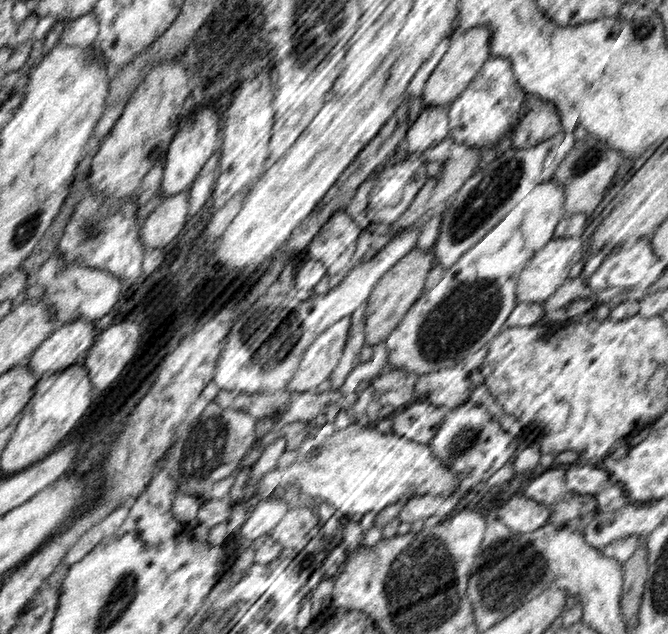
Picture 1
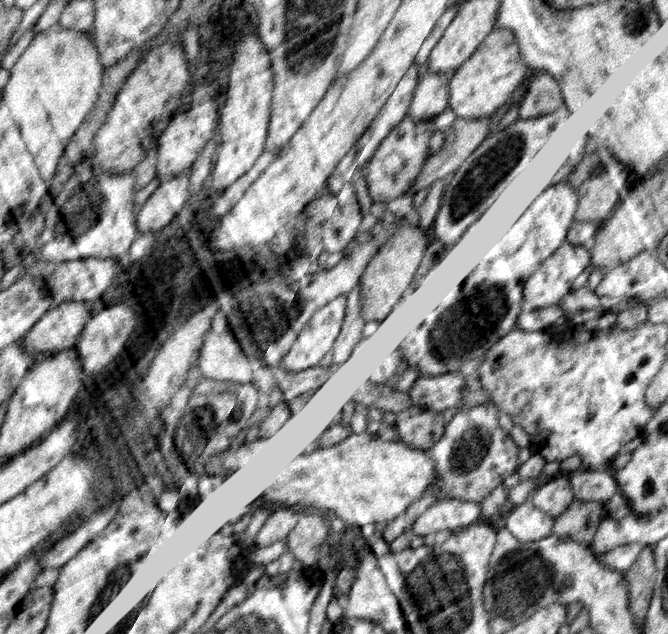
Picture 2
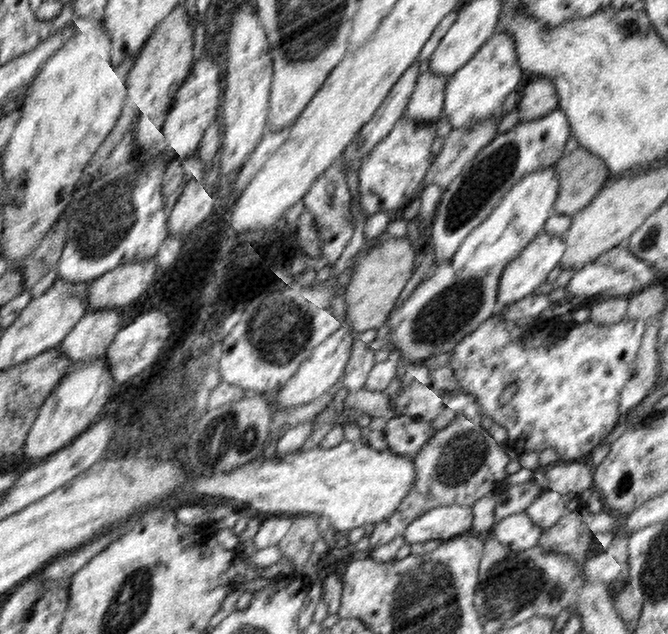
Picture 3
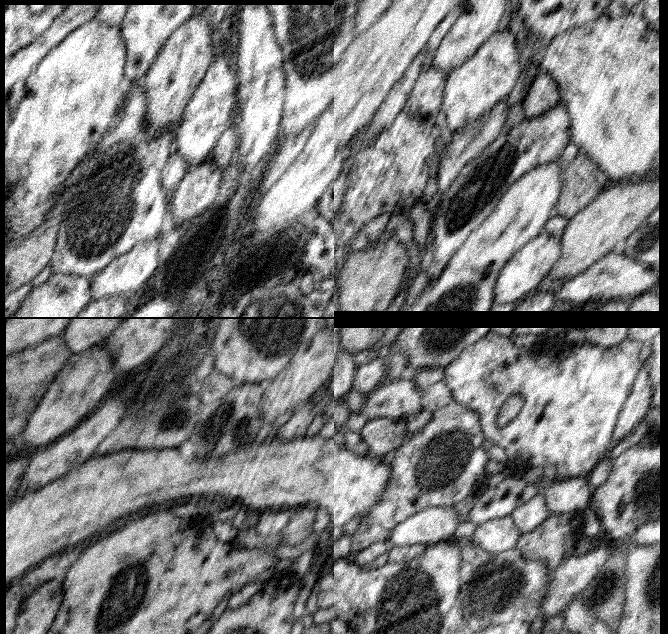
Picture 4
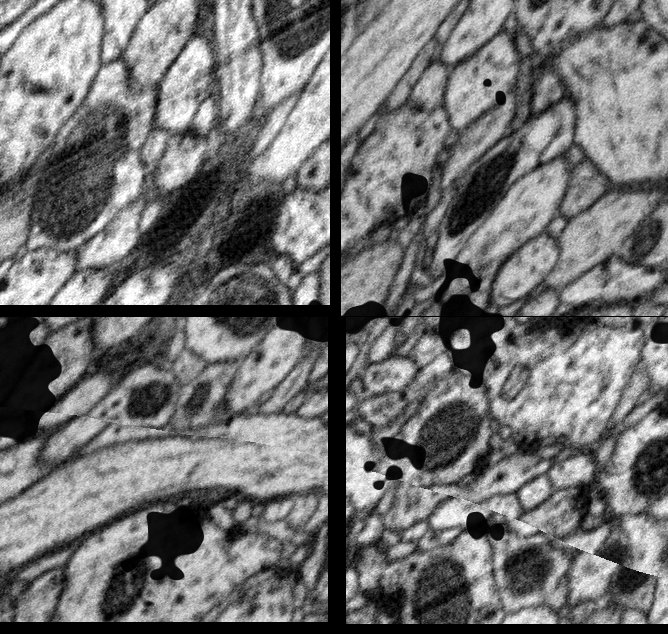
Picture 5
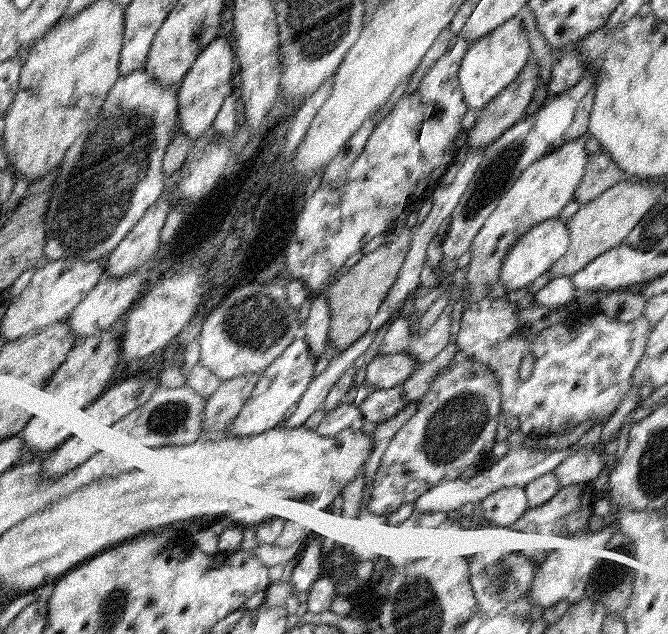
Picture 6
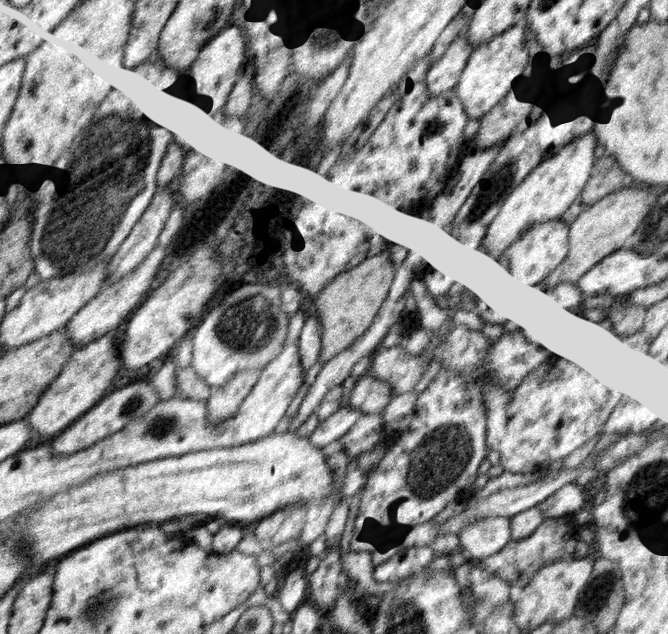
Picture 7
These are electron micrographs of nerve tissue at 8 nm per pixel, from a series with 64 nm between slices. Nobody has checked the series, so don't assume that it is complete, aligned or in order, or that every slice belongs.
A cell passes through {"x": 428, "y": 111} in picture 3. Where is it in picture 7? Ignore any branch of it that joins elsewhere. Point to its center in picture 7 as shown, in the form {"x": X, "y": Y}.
{"x": 443, "y": 77}

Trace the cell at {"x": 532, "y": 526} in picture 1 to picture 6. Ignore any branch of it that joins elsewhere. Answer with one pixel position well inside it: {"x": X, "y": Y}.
{"x": 503, "y": 507}

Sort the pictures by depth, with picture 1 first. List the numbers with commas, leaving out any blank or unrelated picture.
1, 2, 3, 4, 5, 6, 7

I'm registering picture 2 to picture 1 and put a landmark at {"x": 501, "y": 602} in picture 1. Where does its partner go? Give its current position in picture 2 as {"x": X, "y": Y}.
{"x": 512, "y": 613}

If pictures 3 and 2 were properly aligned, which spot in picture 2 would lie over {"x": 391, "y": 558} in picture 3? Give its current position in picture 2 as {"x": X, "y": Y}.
{"x": 402, "y": 554}

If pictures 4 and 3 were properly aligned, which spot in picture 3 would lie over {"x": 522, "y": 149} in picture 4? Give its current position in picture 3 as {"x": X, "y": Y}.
{"x": 523, "y": 148}

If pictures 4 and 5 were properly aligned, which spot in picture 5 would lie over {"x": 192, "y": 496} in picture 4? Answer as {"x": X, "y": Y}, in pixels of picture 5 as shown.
{"x": 194, "y": 485}

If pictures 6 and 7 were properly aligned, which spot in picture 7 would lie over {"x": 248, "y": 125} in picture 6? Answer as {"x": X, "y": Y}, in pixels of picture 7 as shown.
{"x": 257, "y": 116}

